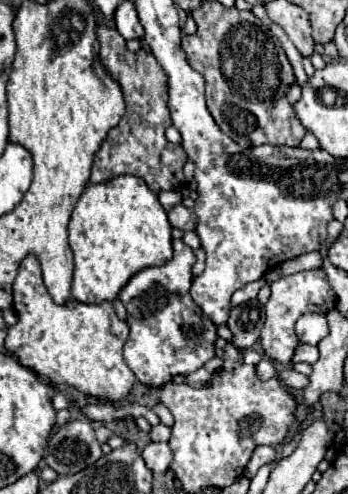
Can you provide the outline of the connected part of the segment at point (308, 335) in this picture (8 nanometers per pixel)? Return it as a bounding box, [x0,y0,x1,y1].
[295,313,329,345]

